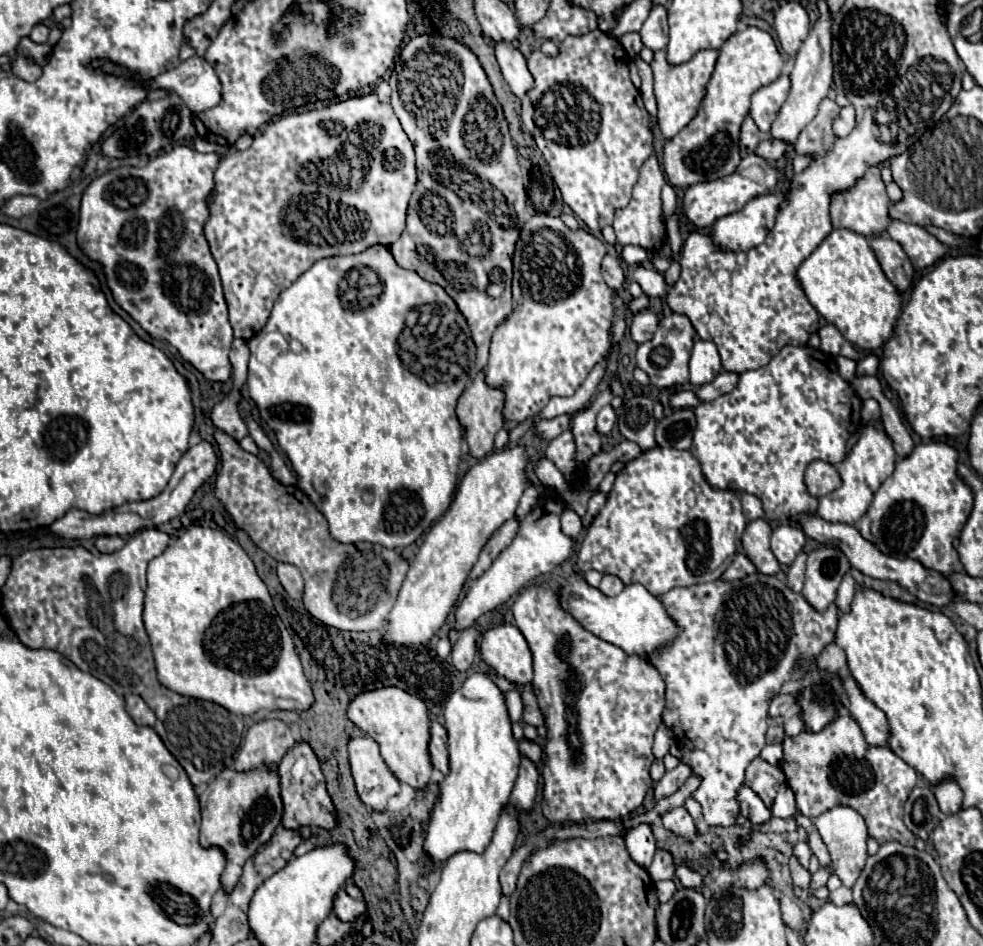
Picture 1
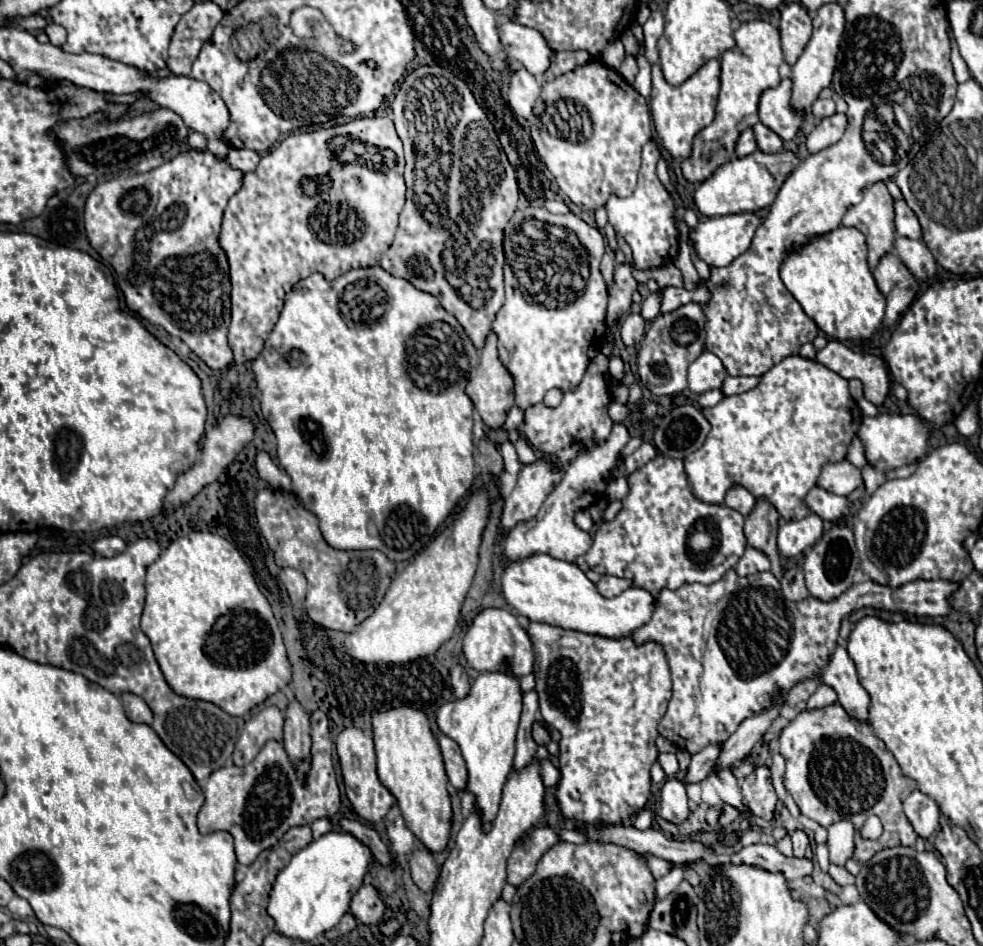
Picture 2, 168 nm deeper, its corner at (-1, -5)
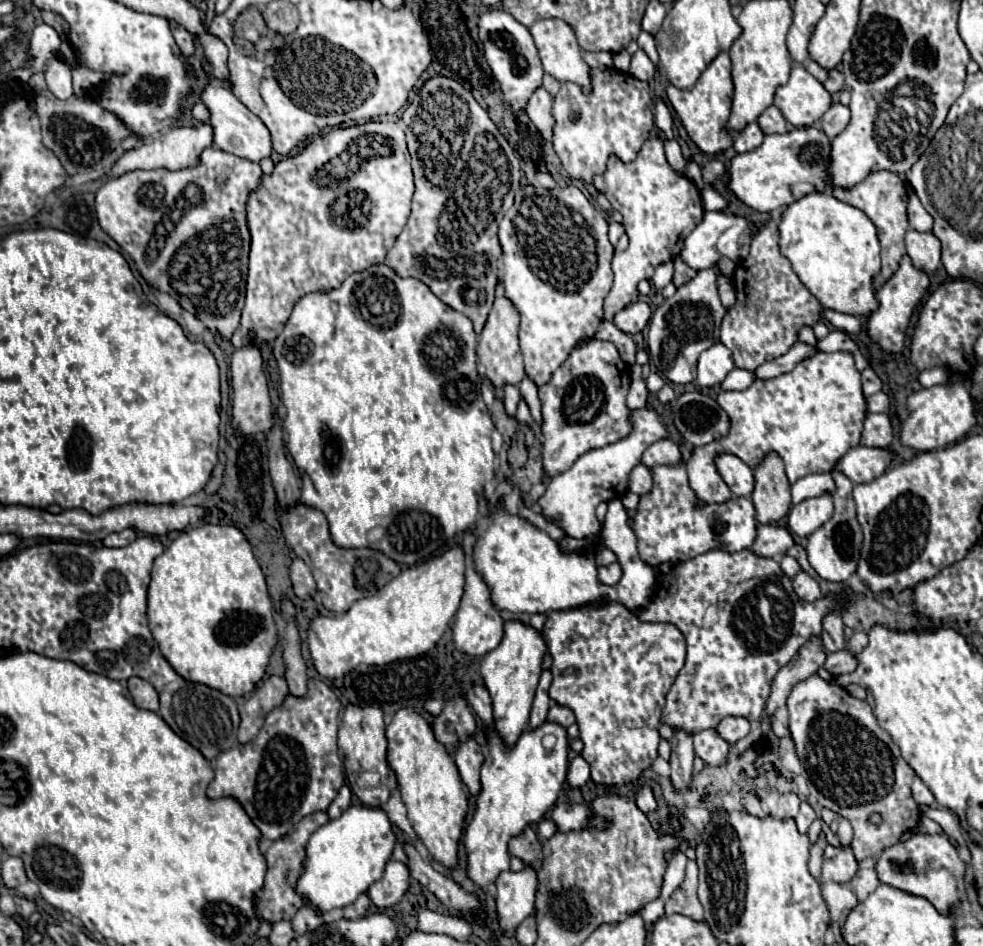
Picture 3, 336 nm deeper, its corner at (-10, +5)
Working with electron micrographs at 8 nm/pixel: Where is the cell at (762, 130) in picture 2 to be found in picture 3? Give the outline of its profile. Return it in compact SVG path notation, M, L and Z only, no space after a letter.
M771 105L771 107L767 107L763 113L761 113L761 117L759 117L759 127L763 129L763 133L787 133L787 121L785 121L785 117L781 115L781 111L775 107L775 105Z

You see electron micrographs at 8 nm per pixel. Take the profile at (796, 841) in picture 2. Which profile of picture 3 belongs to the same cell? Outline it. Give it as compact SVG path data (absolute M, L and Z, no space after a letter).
M801 803L801 809L799 809L799 815L797 815L797 819L795 819L795 823L797 823L797 829L799 829L799 833L807 833L809 831L809 827L811 827L811 823L815 821L815 811L809 807L809 803Z

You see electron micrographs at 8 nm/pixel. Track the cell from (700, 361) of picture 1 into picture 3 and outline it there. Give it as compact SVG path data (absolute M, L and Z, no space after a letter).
M715 343L699 355L695 382L700 388L717 387L733 367L731 351L723 343Z

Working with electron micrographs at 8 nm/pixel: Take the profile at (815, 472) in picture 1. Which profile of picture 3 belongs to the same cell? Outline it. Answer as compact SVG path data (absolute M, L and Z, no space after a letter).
M857 445L839 459L835 471L843 473L853 483L871 483L885 473L891 457L893 455L887 449L871 449Z

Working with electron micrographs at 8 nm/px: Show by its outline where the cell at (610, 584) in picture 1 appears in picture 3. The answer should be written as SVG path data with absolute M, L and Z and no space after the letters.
M617 561L607 565L607 567L599 567L597 571L599 571L599 581L605 583L605 585L617 585L619 579L623 577L623 569Z

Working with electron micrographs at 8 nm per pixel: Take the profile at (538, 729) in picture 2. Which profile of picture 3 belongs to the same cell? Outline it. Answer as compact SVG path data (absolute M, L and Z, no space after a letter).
M553 705L553 707L549 709L547 721L557 723L557 725L561 725L561 727L569 727L571 723L575 723L575 715L573 715L573 713L571 713L571 709L567 709L567 707Z

